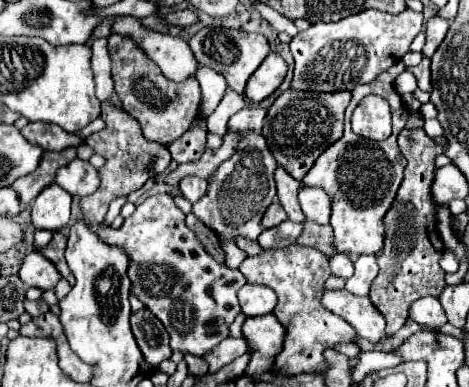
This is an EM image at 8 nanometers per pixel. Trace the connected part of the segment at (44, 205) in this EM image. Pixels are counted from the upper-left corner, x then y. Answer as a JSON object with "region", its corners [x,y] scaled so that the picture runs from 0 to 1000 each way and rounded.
{"region":[[[126,475],[100,481],[66,527],[66,574],[75,589],[130,594],[147,574],[151,553],[151,501]]]}

